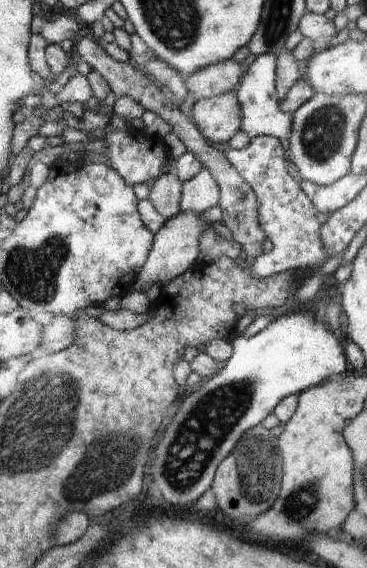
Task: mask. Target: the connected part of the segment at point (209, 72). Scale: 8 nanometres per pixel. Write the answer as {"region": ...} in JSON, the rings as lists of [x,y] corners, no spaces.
{"region":[[[231,58],[185,76],[184,82],[189,95],[197,102],[235,91],[241,78],[241,64]]]}

